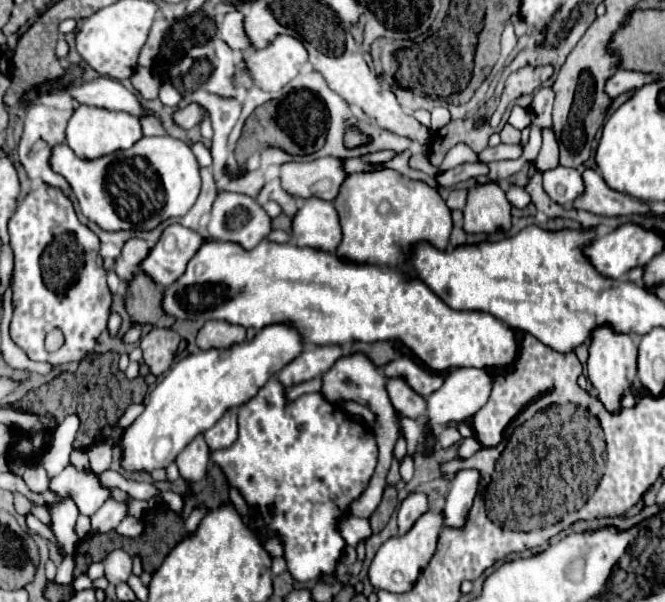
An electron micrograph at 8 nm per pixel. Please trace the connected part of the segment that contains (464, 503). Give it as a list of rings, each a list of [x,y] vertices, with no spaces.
[[[474,469],[456,475],[452,489],[442,507],[444,527],[462,527],[466,523],[468,511],[472,507],[472,499],[478,489],[478,479],[480,475]]]

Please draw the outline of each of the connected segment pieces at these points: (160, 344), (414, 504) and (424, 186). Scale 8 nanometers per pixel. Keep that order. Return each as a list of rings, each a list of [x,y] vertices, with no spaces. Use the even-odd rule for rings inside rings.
[[[154,327],[148,335],[144,335],[144,341],[140,341],[144,361],[150,365],[150,371],[158,377],[164,371],[168,371],[176,349],[180,343],[180,335],[172,329],[158,329]]]
[[[410,493],[398,509],[398,529],[400,535],[406,533],[426,511],[428,511],[428,497],[424,493]]]
[[[394,169],[348,175],[332,203],[342,225],[342,241],[336,249],[340,259],[378,267],[396,267],[404,263],[410,245],[418,239],[428,241],[438,249],[446,249],[448,245],[452,219],[444,199],[428,183],[408,179]]]

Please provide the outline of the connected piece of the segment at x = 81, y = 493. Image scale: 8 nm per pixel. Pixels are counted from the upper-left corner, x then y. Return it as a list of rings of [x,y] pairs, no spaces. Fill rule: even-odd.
[[[74,465],[66,467],[58,477],[50,481],[50,489],[54,493],[58,493],[58,487],[60,495],[72,499],[80,513],[86,517],[92,517],[110,497],[110,489],[102,485],[98,473],[92,469],[78,469]]]

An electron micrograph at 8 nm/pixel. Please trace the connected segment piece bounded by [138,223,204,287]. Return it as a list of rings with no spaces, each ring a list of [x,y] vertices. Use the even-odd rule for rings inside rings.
[[[176,223],[168,225],[162,231],[158,243],[150,249],[138,267],[158,285],[170,285],[176,281],[176,277],[180,277],[180,273],[184,273],[184,265],[190,261],[192,253],[196,253],[200,241],[204,241],[204,237],[196,231]]]

